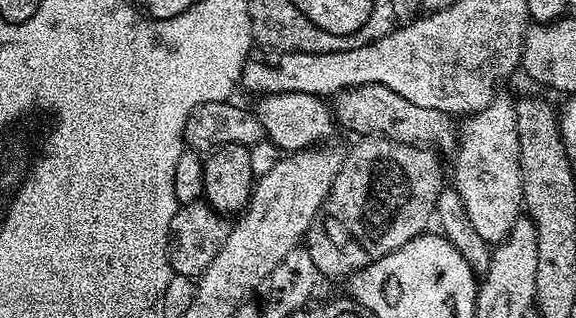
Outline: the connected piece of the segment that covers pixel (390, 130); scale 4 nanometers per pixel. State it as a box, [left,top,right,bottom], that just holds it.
[331,83,459,153]

